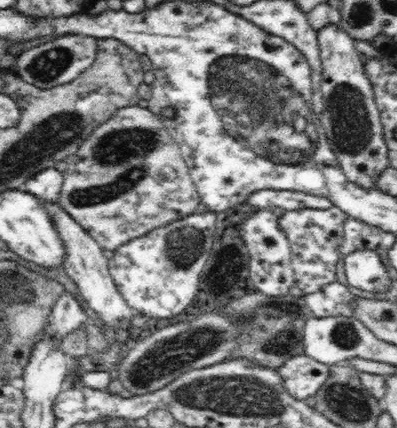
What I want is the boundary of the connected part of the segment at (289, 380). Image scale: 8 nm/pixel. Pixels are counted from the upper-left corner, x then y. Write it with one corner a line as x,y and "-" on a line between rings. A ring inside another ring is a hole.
305,354
287,359
277,371
287,392
300,401
314,396
329,378
329,366

